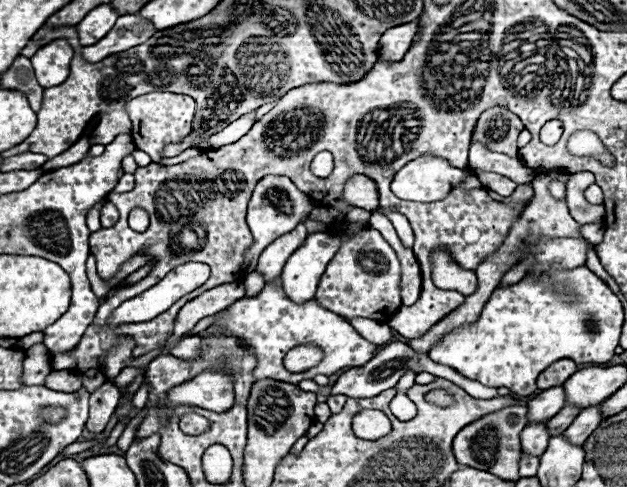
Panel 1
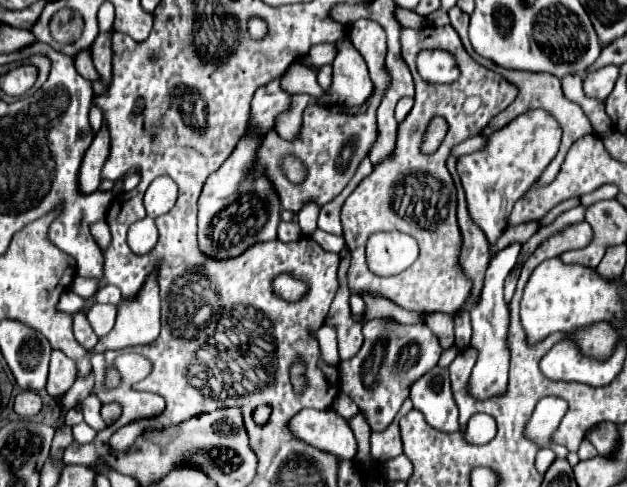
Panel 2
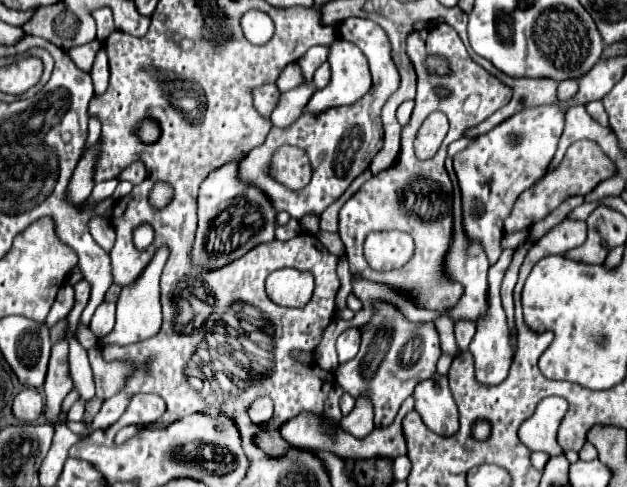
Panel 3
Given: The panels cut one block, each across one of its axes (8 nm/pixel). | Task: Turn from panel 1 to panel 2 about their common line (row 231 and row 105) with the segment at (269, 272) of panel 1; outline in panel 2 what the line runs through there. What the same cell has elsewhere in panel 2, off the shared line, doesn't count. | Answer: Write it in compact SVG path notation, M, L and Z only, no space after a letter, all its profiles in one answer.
M294 94L294 106L290 108L290 114L282 114L282 118L278 118L278 126L276 126L276 132L284 140L294 142L300 136L304 108L306 108L306 94Z

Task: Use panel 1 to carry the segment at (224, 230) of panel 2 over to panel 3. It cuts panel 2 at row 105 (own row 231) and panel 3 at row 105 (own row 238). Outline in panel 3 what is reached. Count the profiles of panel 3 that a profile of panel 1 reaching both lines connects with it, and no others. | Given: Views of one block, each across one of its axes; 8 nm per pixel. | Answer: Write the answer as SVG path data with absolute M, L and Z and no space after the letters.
M268 83L256 88L252 92L252 98L254 98L254 108L262 116L270 116L270 112L274 110L274 106L276 106L276 102L280 98L280 92L278 92L275 83Z

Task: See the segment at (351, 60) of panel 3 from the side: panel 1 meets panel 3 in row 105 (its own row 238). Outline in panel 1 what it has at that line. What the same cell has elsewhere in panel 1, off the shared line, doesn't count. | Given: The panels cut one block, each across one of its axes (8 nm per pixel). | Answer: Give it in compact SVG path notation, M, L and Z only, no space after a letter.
M316 232L306 238L302 248L290 256L282 270L286 294L294 302L310 300L316 294L318 280L342 244L340 234Z

